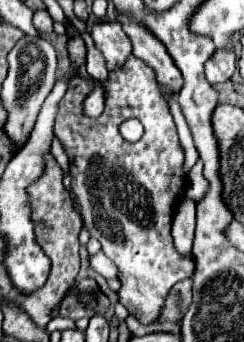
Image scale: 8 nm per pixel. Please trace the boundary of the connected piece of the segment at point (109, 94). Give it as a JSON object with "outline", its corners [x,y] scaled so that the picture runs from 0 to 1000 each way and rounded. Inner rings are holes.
{"outline":[[[533,167],[500,208],[451,213],[434,260],[434,313],[402,348],[361,348],[336,336],[336,295],[361,278],[377,249],[344,231],[287,231],[287,254],[238,307],[238,348],[221,360],[221,401],[254,418],[279,465],[287,465],[287,518],[295,518],[295,558],[311,570],[311,594],[328,605],[328,629],[344,640],[344,670],[369,693],[418,711],[418,734],[475,769],[492,787],[492,886],[525,904],[541,927],[557,927],[582,950],[623,950],[648,933],[648,909],[664,909],[664,886],[721,822],[787,810],[795,769],[787,751],[746,751],[721,740],[697,687],[697,652],[713,629],[713,594],[762,553],[746,471],[754,442],[730,424],[721,365],[689,325],[689,301],[664,289],[631,208],[582,184],[566,167]],[[516,348],[574,348],[590,365],[590,395],[557,418],[525,418],[492,395],[492,360]]]}

